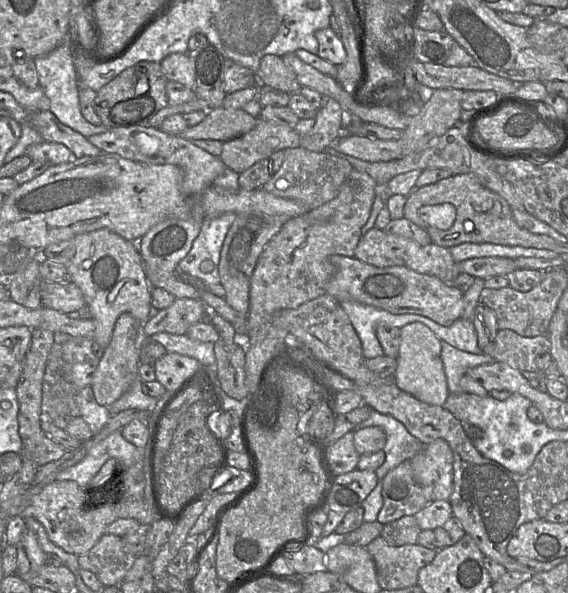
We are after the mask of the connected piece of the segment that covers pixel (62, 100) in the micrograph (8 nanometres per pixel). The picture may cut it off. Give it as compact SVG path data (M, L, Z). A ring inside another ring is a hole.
M70 31L68 38L49 54L37 57L35 60L38 81L45 95L50 101L49 111L52 112L64 125L80 133L86 138L105 133L109 130L105 125L93 125L82 115L79 103L77 71L74 65L74 53L70 42Z

